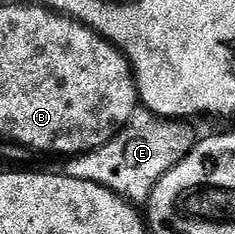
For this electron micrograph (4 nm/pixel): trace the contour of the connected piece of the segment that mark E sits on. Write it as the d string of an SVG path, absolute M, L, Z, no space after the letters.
M138 105L126 127L102 148L57 161L48 165L46 171L66 178L82 179L83 182L98 183L124 200L142 205L147 202L158 179L181 162L196 145L198 134L189 125L185 120L160 117Z

